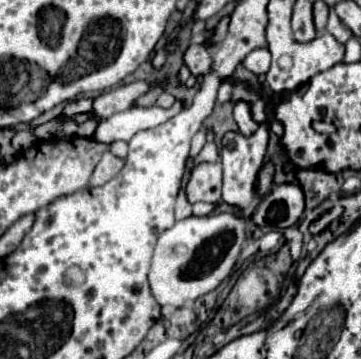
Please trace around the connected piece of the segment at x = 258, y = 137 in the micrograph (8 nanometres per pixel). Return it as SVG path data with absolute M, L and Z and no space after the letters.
M260 124L258 132L252 136L242 136L239 132L229 131L222 138L222 154L220 162L224 166L224 186L222 186L222 200L230 206L246 210L254 200L254 182L258 170L264 162L264 154L268 148L268 126Z

